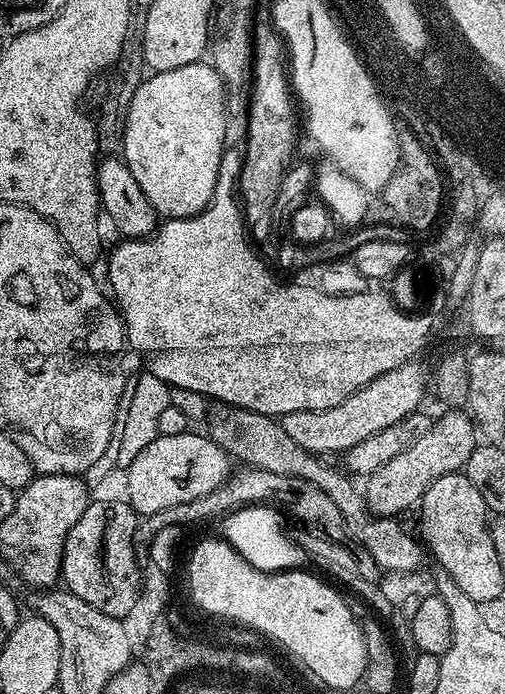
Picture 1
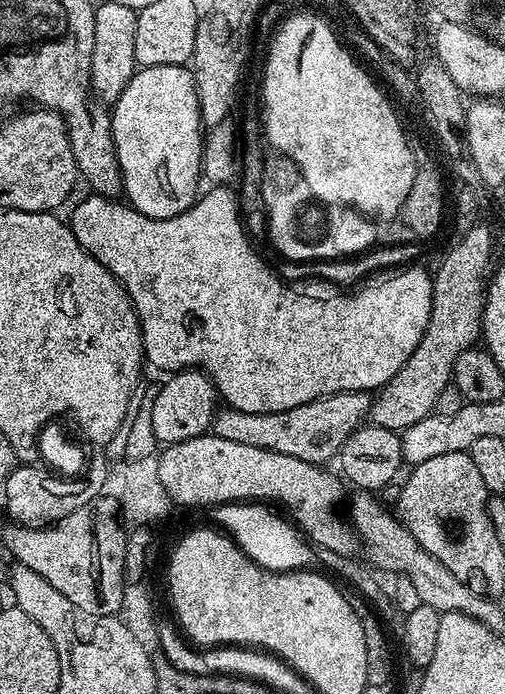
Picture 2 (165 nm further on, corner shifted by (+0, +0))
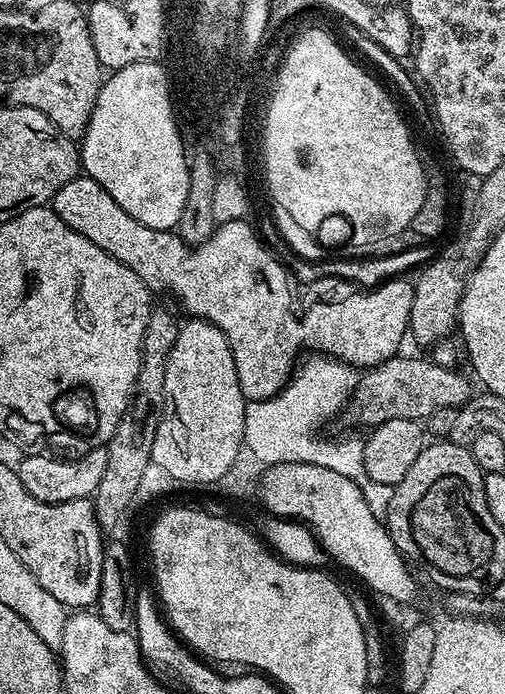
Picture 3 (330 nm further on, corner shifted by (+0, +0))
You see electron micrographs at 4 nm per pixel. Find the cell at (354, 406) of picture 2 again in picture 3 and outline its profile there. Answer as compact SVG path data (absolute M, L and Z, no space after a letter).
M397 354L384 364L369 368L356 381L356 389L346 405L347 415L352 415L356 424L365 424L368 430L391 419L404 418L427 421L434 410L461 408L474 395L473 381L456 368L438 366L431 358L419 360L416 356Z

